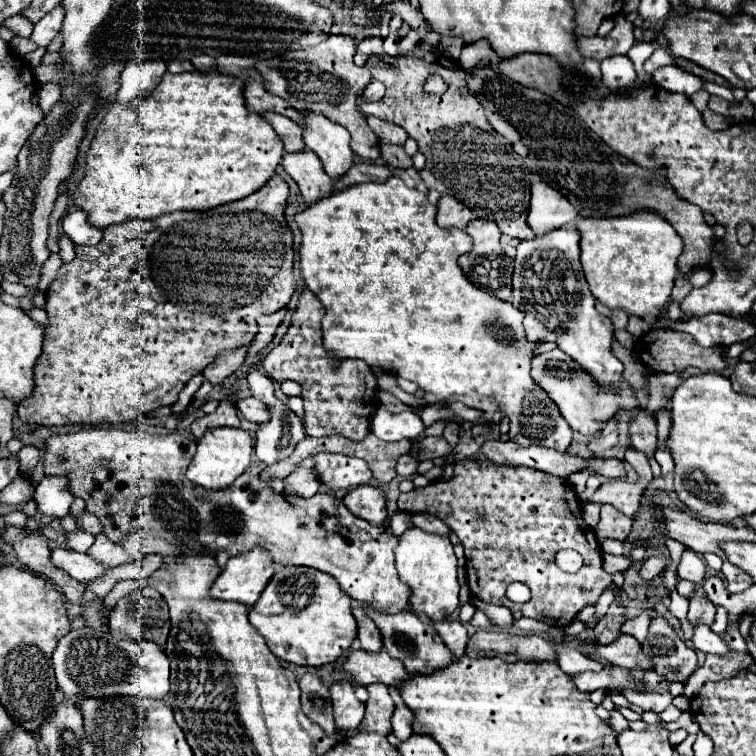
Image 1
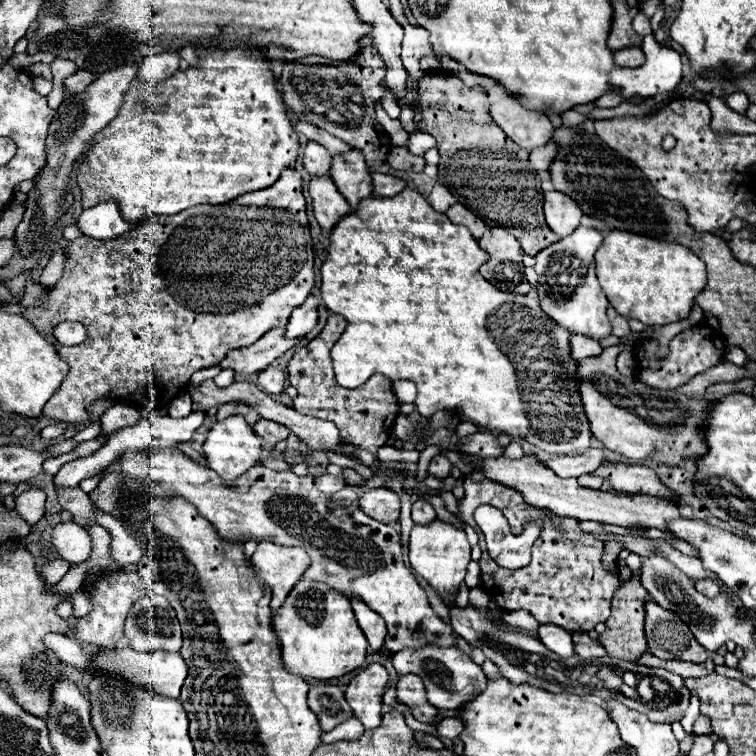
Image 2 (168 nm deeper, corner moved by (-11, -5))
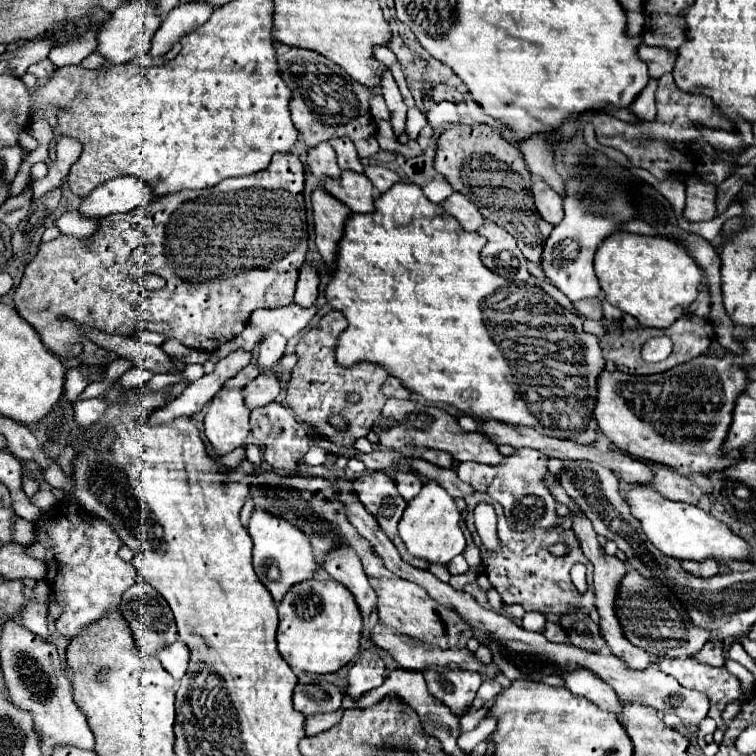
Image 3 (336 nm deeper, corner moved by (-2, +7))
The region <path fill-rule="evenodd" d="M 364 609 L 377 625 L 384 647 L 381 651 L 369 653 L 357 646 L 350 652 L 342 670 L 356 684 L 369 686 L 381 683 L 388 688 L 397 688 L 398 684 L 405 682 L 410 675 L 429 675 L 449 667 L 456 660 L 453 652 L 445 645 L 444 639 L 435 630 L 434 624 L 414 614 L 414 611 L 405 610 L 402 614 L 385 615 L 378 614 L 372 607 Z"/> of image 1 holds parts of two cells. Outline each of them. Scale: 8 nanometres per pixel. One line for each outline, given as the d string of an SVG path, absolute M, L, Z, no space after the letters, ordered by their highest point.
M364 607L364 609L381 633L385 652L390 657L399 659L410 675L429 675L449 667L456 660L453 652L445 645L444 639L435 630L434 624L414 614L414 611L405 610L402 614L385 615L378 614L378 611L373 610L372 607Z
M357 646L350 653L342 665L342 670L356 684L369 686L381 683L388 688L397 688L398 684L410 677L403 663L390 657L384 649L369 653Z

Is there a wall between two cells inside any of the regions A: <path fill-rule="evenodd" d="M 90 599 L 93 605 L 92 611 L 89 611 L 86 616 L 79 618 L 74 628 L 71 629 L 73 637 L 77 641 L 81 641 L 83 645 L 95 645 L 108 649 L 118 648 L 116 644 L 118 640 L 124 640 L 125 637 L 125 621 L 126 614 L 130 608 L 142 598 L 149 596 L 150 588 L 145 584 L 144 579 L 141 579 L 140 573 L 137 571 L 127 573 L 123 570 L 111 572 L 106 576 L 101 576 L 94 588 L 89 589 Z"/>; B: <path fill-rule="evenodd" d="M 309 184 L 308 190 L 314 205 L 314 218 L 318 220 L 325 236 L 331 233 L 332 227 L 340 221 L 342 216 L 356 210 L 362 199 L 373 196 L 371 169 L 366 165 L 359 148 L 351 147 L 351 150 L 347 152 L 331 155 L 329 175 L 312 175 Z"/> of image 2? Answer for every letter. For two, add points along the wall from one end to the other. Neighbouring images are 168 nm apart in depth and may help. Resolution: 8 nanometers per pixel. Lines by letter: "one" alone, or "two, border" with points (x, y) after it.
A: one
B: two, border (329, 174), (337, 190), (352, 209)

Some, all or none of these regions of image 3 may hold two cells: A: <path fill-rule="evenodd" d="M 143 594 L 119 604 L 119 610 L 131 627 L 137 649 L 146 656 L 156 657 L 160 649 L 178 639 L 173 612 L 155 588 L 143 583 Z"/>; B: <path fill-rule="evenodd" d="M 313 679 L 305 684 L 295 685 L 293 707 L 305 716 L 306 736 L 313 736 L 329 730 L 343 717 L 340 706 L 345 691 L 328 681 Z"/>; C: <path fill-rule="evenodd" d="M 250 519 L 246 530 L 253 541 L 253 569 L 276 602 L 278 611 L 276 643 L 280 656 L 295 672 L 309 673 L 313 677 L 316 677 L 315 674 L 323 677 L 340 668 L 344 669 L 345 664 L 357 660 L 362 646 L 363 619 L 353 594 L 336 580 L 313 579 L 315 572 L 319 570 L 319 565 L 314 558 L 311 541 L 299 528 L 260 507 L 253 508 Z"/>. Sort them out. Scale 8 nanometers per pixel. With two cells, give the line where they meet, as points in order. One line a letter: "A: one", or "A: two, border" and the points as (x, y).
A: one
B: two, border (339, 710), (311, 714), (305, 717)
C: two, border (312, 579), (295, 583), (276, 603)

